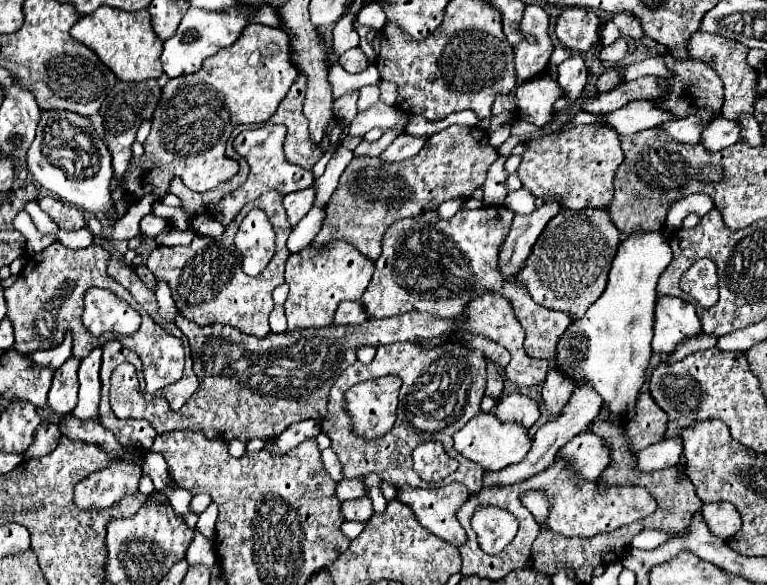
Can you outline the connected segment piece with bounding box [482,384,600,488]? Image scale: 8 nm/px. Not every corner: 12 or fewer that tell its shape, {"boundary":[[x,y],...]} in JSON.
{"boundary":[[578,384],[560,418],[536,432],[528,456],[484,472],[482,488],[512,486],[554,462],[600,414],[600,396]]}

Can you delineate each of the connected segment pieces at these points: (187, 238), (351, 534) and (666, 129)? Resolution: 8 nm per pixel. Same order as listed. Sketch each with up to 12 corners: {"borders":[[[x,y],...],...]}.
{"borders":[[[167,226],[155,239],[159,246],[190,245],[193,230]],[[345,521],[341,531],[353,540],[362,532],[367,521]],[[688,116],[658,126],[676,142],[698,144],[700,118]]]}

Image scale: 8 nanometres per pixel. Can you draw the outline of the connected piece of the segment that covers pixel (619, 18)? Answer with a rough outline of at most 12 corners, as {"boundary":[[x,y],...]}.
{"boundary":[[626,12],[614,14],[620,34],[638,40],[644,36],[640,20]]}

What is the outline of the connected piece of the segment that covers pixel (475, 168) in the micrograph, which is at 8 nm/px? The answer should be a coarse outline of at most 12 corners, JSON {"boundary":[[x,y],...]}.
{"boundary":[[448,126],[412,160],[354,158],[310,246],[374,262],[390,224],[466,200],[498,152]]}

